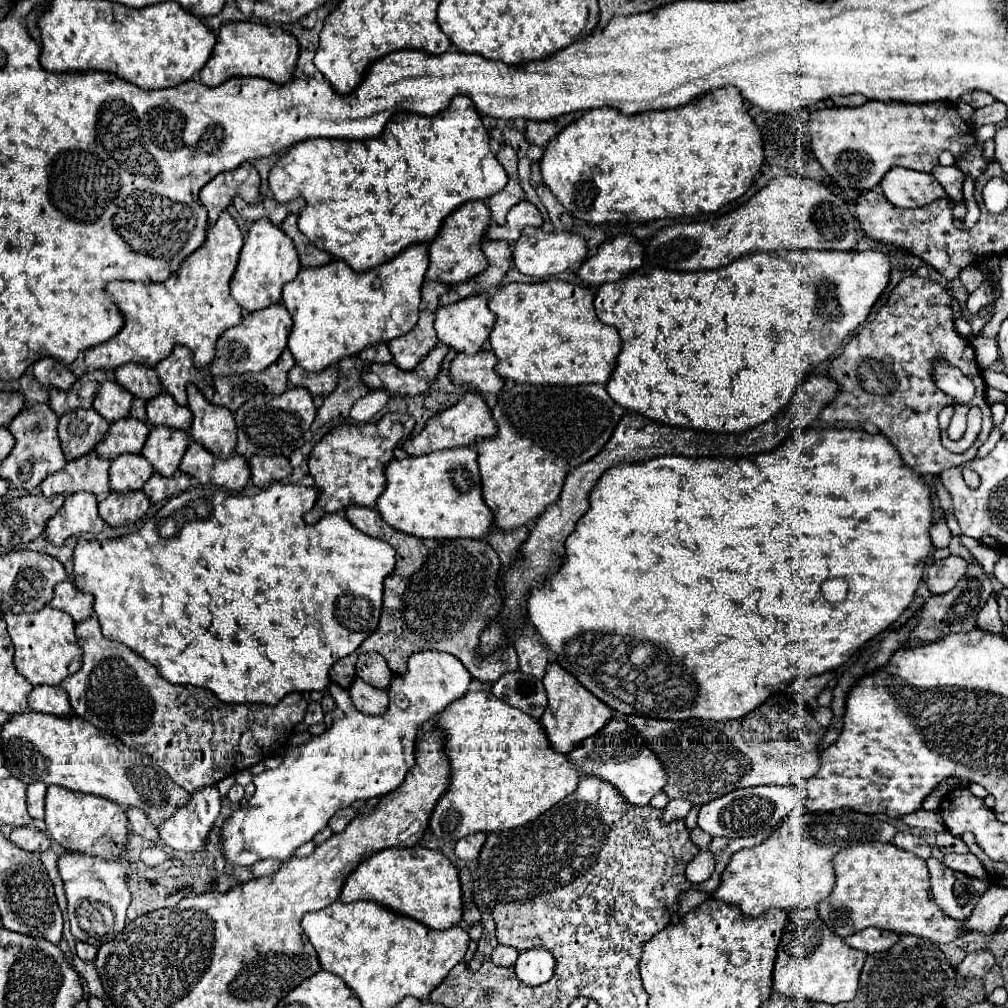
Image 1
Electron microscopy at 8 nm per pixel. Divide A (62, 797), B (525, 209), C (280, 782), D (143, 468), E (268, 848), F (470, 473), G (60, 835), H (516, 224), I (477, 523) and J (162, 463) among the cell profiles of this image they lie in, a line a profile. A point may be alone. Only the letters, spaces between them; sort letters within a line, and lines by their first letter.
A G
B H
C E
D
F I
J

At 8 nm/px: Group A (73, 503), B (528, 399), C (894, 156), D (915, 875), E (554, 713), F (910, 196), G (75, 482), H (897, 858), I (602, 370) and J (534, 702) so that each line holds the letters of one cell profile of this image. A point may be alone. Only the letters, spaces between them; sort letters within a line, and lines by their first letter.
A
B
C
D H
E
F
G
I
J

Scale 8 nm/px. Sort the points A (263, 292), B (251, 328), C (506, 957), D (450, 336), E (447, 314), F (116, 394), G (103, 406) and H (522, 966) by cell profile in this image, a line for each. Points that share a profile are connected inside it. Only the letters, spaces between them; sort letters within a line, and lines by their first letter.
A
B
C
D E
F G
H

